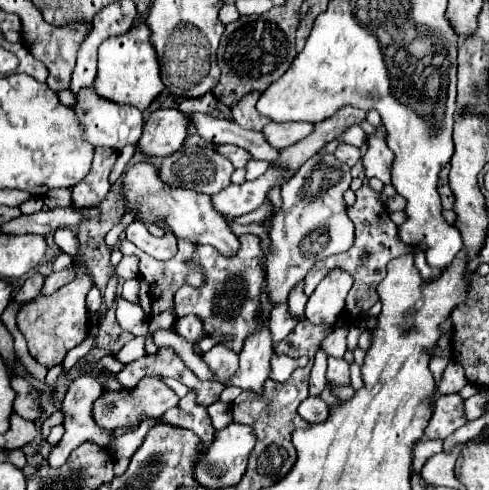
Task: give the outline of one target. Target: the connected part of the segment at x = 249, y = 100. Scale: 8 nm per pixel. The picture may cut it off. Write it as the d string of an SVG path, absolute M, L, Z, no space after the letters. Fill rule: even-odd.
M247 92L245 98L231 108L235 124L239 124L239 126L243 126L247 130L261 130L269 122L269 118L261 116L257 112L257 108L255 108L259 96L261 96L261 92Z

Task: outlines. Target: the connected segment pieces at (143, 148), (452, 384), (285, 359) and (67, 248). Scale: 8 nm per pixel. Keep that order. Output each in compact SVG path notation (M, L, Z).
M159 108L145 122L137 148L147 160L165 158L181 148L187 136L187 126L187 118L177 108Z
M451 360L447 364L447 368L443 370L441 374L441 384L439 384L439 394L453 394L453 392L459 392L463 386L467 384L467 378L465 378L465 370L459 362Z
M274 354L271 359L270 378L276 382L286 382L295 368L307 365L308 358L303 356L302 359L293 359L287 355Z
M61 228L61 230L55 230L55 244L66 254L71 257L79 255L77 234L71 230L71 228Z

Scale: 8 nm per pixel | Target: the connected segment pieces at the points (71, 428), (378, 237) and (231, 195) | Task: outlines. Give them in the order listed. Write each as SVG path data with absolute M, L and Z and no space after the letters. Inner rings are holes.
M85 374L85 376L79 376L79 378L75 378L75 380L71 380L69 390L67 390L67 394L65 394L65 400L61 402L61 408L59 408L59 410L63 412L63 428L65 428L65 434L63 434L61 442L59 442L57 446L53 446L53 450L51 450L49 456L47 456L47 464L49 464L51 468L63 466L65 460L69 458L71 450L77 448L77 444L83 444L83 442L91 440L91 442L95 442L95 444L107 448L109 442L113 440L113 432L99 432L99 430L95 428L93 418L89 416L89 410L87 410L87 402L97 400L97 396L99 396L101 392L103 392L103 386L101 386L99 380L97 380L95 376L91 376L91 374Z
M363 184L363 186L355 192L355 196L357 196L355 204L347 208L347 216L349 216L351 222L355 224L355 242L353 242L353 246L351 246L347 252L343 252L343 254L335 254L335 256L329 256L329 258L317 262L317 264L309 270L309 276L305 278L305 294L309 296L309 294L315 290L315 286L319 284L319 280L325 276L325 272L329 272L329 268L345 268L347 272L351 272L355 284L353 284L353 288L349 290L346 298L347 301L345 301L345 305L349 304L345 306L345 312L349 312L349 318L351 318L351 320L357 320L361 312L367 312L367 310L379 300L376 288L377 284L379 284L379 282L383 280L383 276L385 276L385 266L387 266L387 262L389 262L391 258L397 258L397 256L405 254L405 252L411 252L409 246L401 244L401 240L399 240L399 236L397 236L397 226L391 222L389 216L385 216L385 208L383 208L383 204L379 202L379 192L375 192L375 190L371 190L367 184Z
M269 168L263 176L259 176L253 182L243 182L239 186L231 184L229 188L221 190L217 196L213 196L213 206L217 212L225 216L241 216L247 212L257 210L265 202L265 194L273 184L283 182L283 172L277 172L275 168Z

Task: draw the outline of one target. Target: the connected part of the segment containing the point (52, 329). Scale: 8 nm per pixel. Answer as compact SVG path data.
M75 258L73 266L75 266L75 280L71 284L63 286L53 296L37 296L33 302L25 304L17 312L17 328L27 340L29 354L45 368L53 368L61 364L65 354L73 346L81 344L89 332L89 316L87 316L85 298L89 290L95 286L95 282L91 274L87 272L87 266L79 258Z

